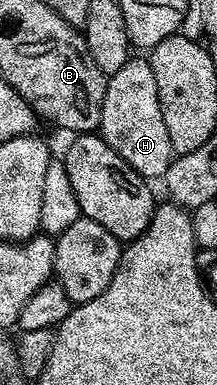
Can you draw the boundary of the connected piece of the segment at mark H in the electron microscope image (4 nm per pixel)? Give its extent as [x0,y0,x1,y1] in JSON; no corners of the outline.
[100,58,176,182]

